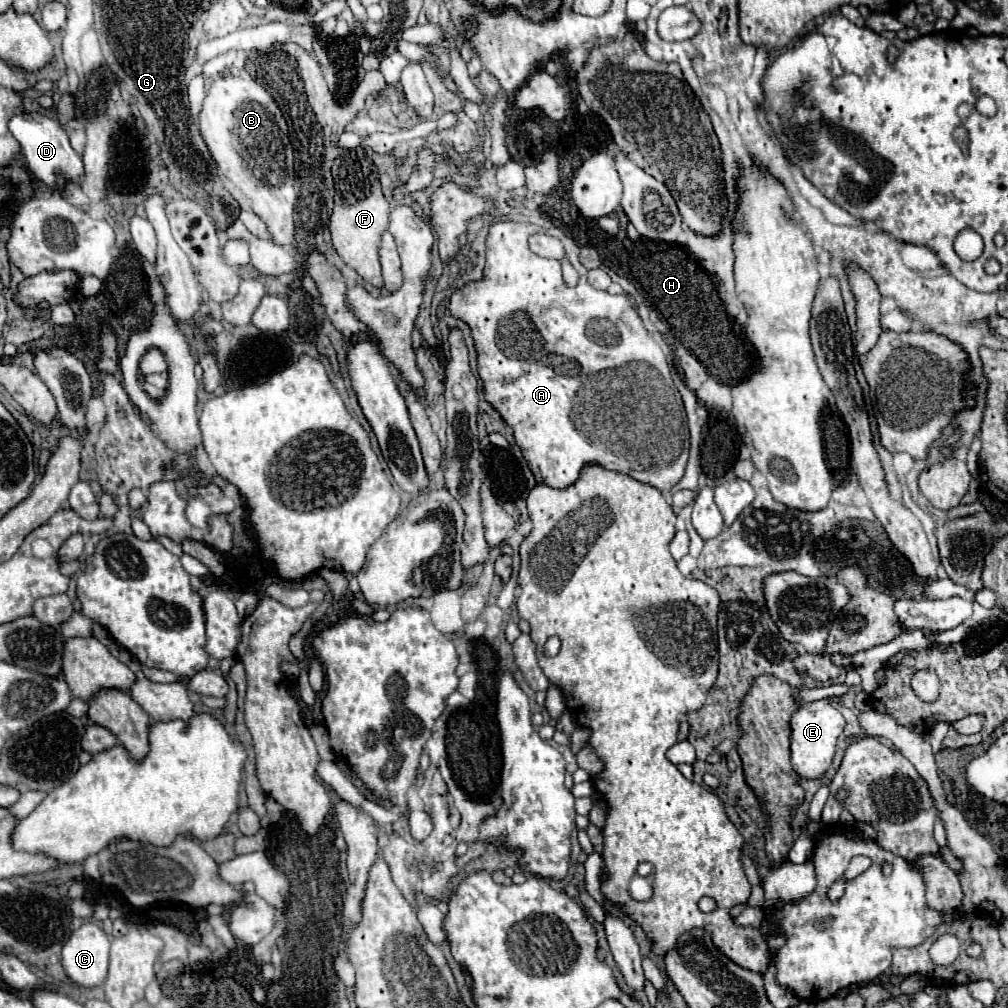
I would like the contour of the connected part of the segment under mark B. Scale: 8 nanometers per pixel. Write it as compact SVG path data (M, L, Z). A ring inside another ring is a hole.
M222 75L212 81L198 117L200 133L218 169L252 201L252 209L268 225L276 245L296 245L292 237L294 189L294 149L282 109L270 93L256 81Z

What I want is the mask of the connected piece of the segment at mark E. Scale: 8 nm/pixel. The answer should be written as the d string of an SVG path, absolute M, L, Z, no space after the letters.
M814 701L814 703L806 703L802 705L792 721L790 721L790 729L792 729L792 769L804 777L804 779L818 779L822 777L828 767L832 765L834 759L834 751L836 751L836 741L840 737L840 733L844 731L846 721L842 717L842 713L830 705L830 701Z

